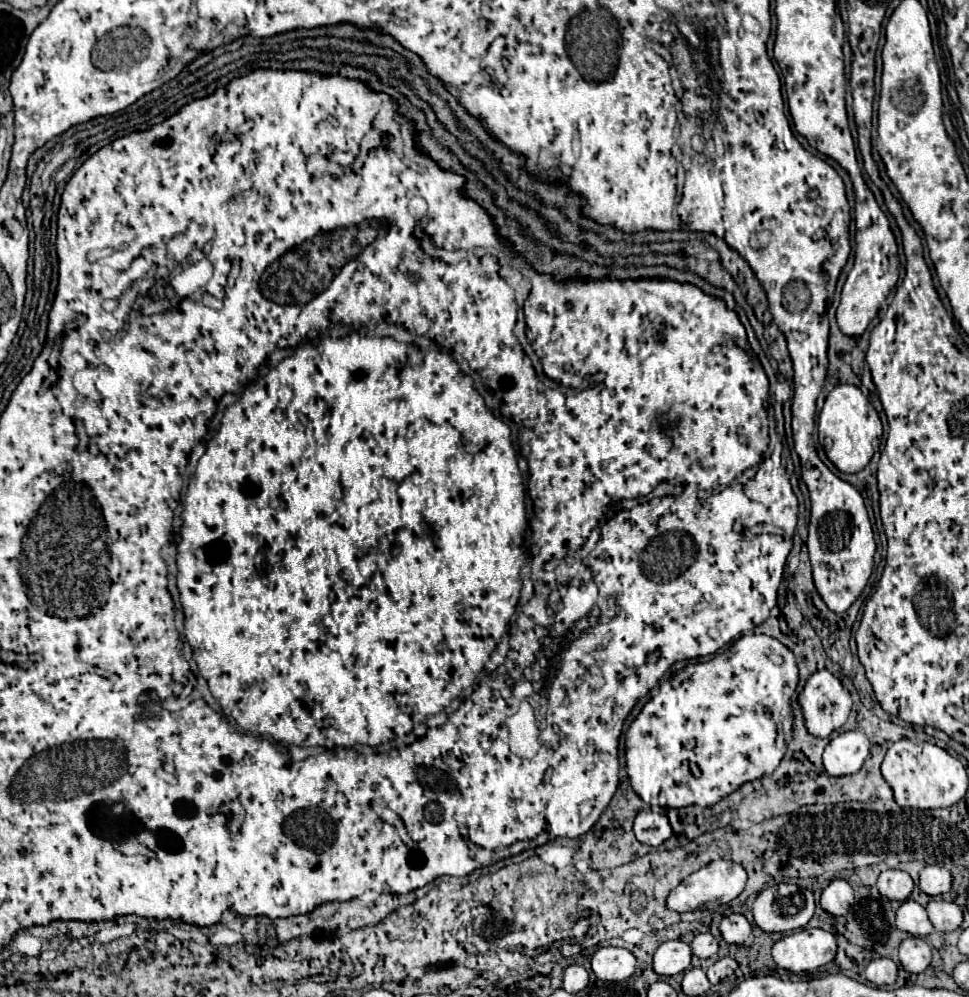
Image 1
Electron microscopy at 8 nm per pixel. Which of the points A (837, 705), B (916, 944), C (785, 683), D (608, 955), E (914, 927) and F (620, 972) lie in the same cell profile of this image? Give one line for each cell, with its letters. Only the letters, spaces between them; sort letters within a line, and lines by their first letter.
A
B
C
D F
E

